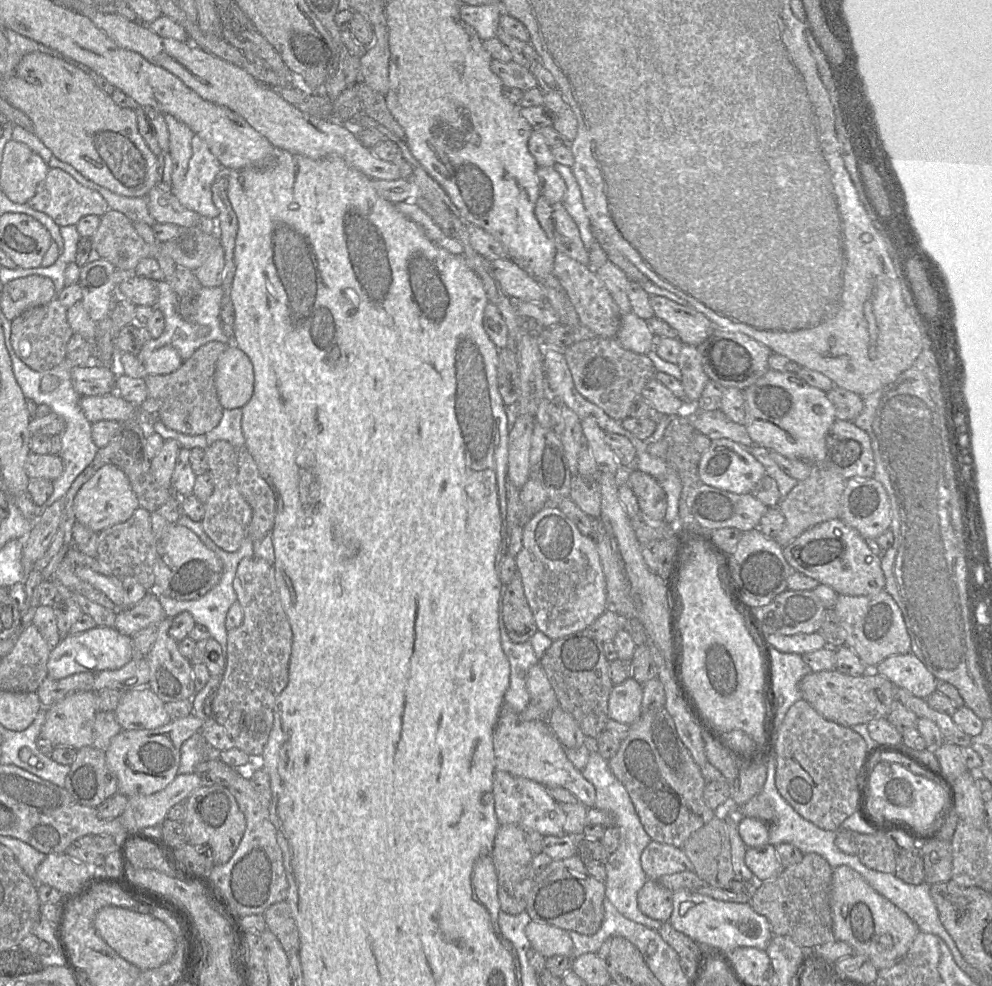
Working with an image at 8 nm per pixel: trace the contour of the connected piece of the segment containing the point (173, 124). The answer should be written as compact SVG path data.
M163 114L169 134L169 154L172 161L171 184L175 187L181 183L187 172L192 155L191 140L193 131L170 114Z

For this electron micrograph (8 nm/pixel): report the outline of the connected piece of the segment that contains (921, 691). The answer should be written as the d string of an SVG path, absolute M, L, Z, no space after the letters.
M911 652L892 655L872 670L889 679L895 687L903 688L922 699L936 691L937 679Z

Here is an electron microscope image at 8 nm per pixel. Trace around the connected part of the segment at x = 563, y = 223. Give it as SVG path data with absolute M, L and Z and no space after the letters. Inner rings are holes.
M540 195L536 201L534 213L557 252L583 265L589 265L588 250L581 240L578 226L563 203L551 202Z

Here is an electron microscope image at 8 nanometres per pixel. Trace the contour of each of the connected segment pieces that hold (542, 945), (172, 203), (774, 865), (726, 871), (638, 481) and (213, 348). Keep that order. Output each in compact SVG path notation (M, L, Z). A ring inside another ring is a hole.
M531 921L525 927L525 934L531 947L545 958L555 955L569 956L573 951L573 941L564 929Z
M154 186L146 199L150 216L155 223L171 223L182 227L198 226L201 216L182 206L172 193Z
M770 843L747 848L745 864L753 875L762 882L769 882L775 879L783 869L775 846Z
M722 812L693 832L682 850L693 864L693 871L709 885L729 890L735 874L731 861L731 844Z
M624 469L624 478L637 497L640 511L651 519L663 520L666 512L666 494L658 482L638 469Z
M211 341L199 347L176 371L144 377L147 398L157 403L160 420L167 428L194 436L205 435L219 424L223 408L218 400L214 375L216 362L227 346L222 342Z

